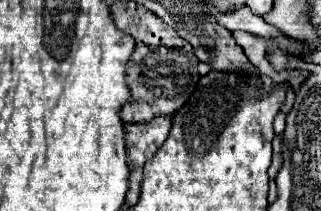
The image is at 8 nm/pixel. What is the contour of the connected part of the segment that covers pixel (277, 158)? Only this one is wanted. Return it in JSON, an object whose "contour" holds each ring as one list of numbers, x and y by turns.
{"contour":[[275,136,273,138,273,164,271,164,271,168,269,168,269,178,275,178,277,176,277,172,279,172,279,168,281,168,281,138,279,136]]}

